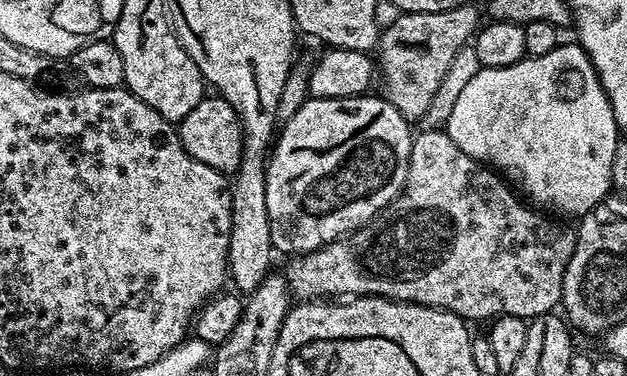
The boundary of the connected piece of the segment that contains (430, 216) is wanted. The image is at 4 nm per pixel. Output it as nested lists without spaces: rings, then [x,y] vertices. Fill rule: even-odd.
[[[418,131],[414,135],[405,188],[380,214],[373,220],[368,220],[362,228],[350,232],[348,236],[340,236],[338,240],[327,246],[316,248],[315,251],[308,252],[306,256],[294,256],[288,261],[290,264],[283,269],[283,275],[290,293],[301,302],[317,302],[322,298],[381,296],[385,300],[402,300],[405,304],[422,304],[428,308],[442,308],[469,322],[474,322],[473,320],[489,322],[498,316],[532,318],[550,315],[556,309],[553,307],[561,304],[563,274],[567,270],[567,262],[571,262],[571,254],[575,250],[576,231],[565,225],[568,223],[558,222],[556,219],[542,214],[536,207],[527,206],[526,201],[494,169],[463,154],[463,150],[459,150],[459,146],[455,146],[455,142],[451,140],[448,132],[433,131],[437,132]]]

